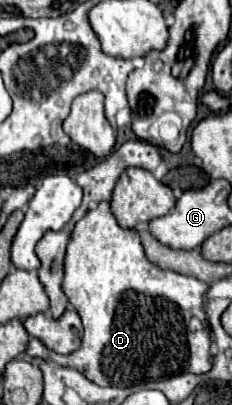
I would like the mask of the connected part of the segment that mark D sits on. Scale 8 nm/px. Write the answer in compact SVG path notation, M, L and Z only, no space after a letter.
M101 202L95 210L89 210L73 228L67 256L65 256L65 278L63 292L69 304L77 310L83 320L83 344L79 350L61 356L45 348L37 338L29 338L25 354L31 358L41 358L55 362L59 366L69 366L85 374L91 382L99 386L137 386L153 380L163 380L165 376L177 376L185 372L205 374L211 368L211 330L207 326L203 302L209 284L183 276L171 270L161 270L151 264L139 242L139 232L121 228L111 214L109 202Z

